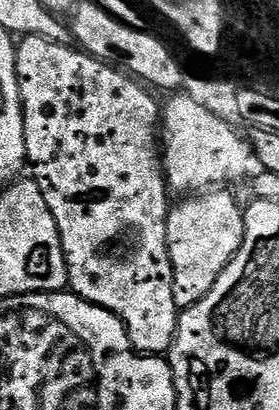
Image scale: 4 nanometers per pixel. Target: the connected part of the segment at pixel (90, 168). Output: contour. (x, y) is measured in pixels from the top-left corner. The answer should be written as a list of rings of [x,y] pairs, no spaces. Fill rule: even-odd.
[[[37,36],[23,37],[16,44],[16,77],[20,83],[20,105],[24,108],[24,137],[26,138],[30,176],[42,190],[42,198],[46,198],[46,206],[50,206],[50,210],[54,214],[54,222],[58,226],[58,234],[68,267],[68,282],[71,291],[75,292],[77,296],[81,296],[82,299],[119,316],[124,327],[128,329],[128,337],[131,338],[132,347],[137,352],[141,354],[167,353],[176,337],[178,309],[174,302],[172,263],[168,253],[168,214],[170,211],[168,196],[170,197],[170,189],[162,167],[162,152],[158,147],[158,121],[161,119],[162,112],[158,104],[156,108],[156,100],[151,96],[153,93],[129,73],[105,61],[97,60],[95,56],[88,55],[79,47],[72,44],[50,42],[46,38]]]

